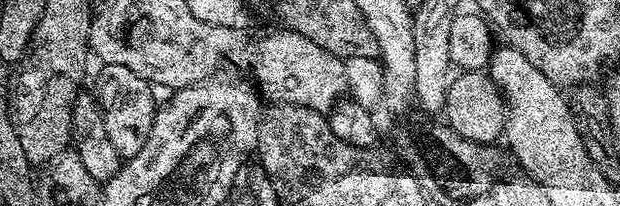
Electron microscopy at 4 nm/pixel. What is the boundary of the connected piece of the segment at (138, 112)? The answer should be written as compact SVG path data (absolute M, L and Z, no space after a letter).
M104 64L97 75L95 94L97 104L101 106L103 125L107 129L107 137L111 137L111 145L115 145L122 160L135 157L139 149L148 141L153 122L159 110L159 103L153 100L154 88L143 77L131 73L127 65Z

